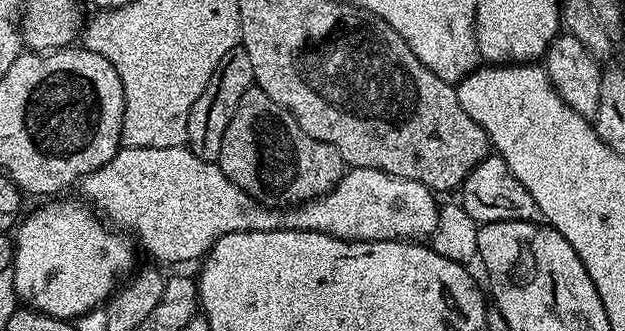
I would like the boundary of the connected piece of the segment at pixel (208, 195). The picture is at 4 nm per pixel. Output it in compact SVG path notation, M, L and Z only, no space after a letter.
M185 145L179 147L122 147L103 167L82 177L79 182L80 196L106 222L135 238L157 261L197 261L208 254L209 249L223 235L250 233L251 231L275 231L294 229L326 233L340 237L342 241L407 241L414 243L432 238L437 226L437 210L434 190L418 181L392 177L378 169L350 168L341 176L340 183L330 193L322 193L311 201L290 204L280 213L280 208L262 205L247 191L243 191L227 175L223 175L216 161L204 161Z

